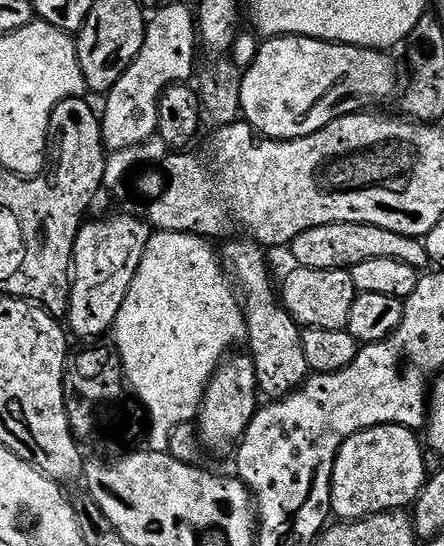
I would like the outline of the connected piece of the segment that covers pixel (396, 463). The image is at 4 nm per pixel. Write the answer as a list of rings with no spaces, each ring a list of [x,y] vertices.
[[[382,423],[378,427],[366,427],[364,431],[354,433],[342,445],[342,449],[336,458],[336,465],[334,467],[334,477],[332,478],[332,515],[340,521],[355,521],[363,519],[370,515],[379,515],[381,513],[389,512],[391,509],[401,503],[401,501],[408,500],[412,495],[418,495],[425,486],[426,474],[424,475],[424,451],[420,448],[420,443],[416,440],[417,432],[406,426],[400,426],[396,423]]]

